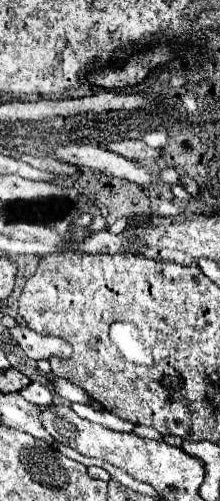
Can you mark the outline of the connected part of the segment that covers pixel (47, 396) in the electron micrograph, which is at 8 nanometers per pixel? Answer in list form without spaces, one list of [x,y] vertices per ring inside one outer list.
[[[31,383],[29,387],[25,387],[25,389],[21,391],[21,395],[23,395],[27,401],[31,401],[31,403],[35,403],[35,405],[39,405],[39,407],[49,407],[51,401],[53,401],[51,391],[49,391],[45,385],[41,385],[41,383]]]

